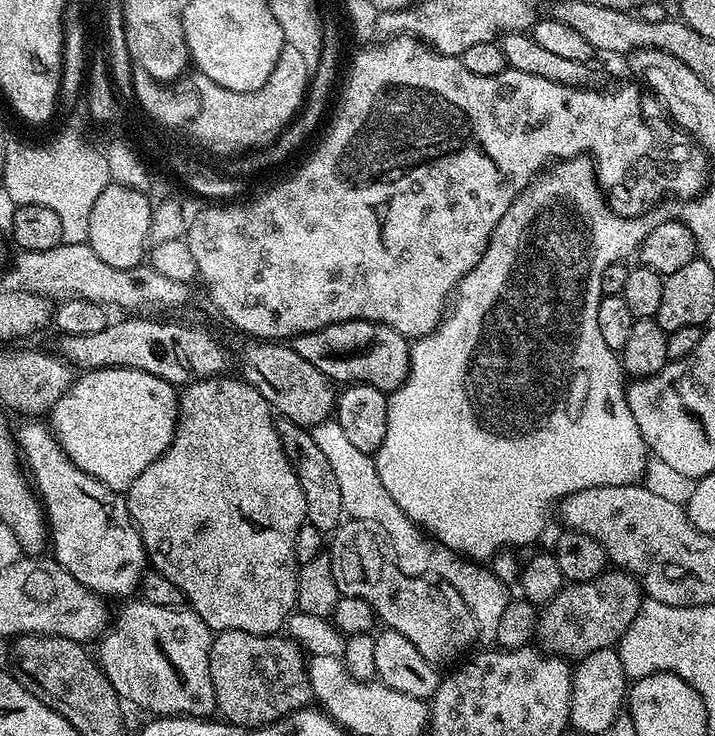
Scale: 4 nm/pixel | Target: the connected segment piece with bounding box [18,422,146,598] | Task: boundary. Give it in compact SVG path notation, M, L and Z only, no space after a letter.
M24 423L18 428L18 448L48 521L51 555L97 596L131 597L139 589L146 571L146 557L142 538L128 513L127 499L86 474L86 470L74 466L47 423Z

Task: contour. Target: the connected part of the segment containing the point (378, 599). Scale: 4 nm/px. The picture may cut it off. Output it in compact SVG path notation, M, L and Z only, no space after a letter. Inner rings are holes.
M345 519L331 533L330 555L334 582L338 582L340 595L366 601L374 610L377 621L402 634L431 664L443 666L460 655L463 657L464 652L477 643L476 619L462 594L445 580L402 574L388 544L388 535L374 522Z

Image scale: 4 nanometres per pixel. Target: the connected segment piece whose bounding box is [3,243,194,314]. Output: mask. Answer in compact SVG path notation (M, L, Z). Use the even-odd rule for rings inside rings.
M62 243L54 246L54 250L42 250L41 252L21 252L17 251L11 257L10 265L12 269L4 276L3 287L17 292L36 292L40 296L62 301L66 299L89 300L95 304L121 308L124 314L164 314L167 308L180 308L192 296L194 290L192 284L174 282L170 278L163 277L152 269L151 266L141 266L139 268L115 268L106 266L98 254L88 244L66 244Z

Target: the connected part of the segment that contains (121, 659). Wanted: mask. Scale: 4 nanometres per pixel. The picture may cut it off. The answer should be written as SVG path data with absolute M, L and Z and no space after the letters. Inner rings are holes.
M132 598L120 608L120 613L115 613L114 619L111 621L110 627L105 631L104 635L98 641L98 663L100 669L106 674L106 678L110 678L110 686L114 686L114 690L120 695L121 701L132 704L137 704L140 708L145 708L146 711L152 712L153 717L157 716L199 716L201 718L208 718L217 711L216 700L214 694L214 684L211 681L210 674L210 654L211 644L214 633L211 628L206 626L206 622L202 622L202 618L198 618L198 614L192 611L187 606L178 608L171 608L170 606L150 606L150 602L146 602L143 598Z

